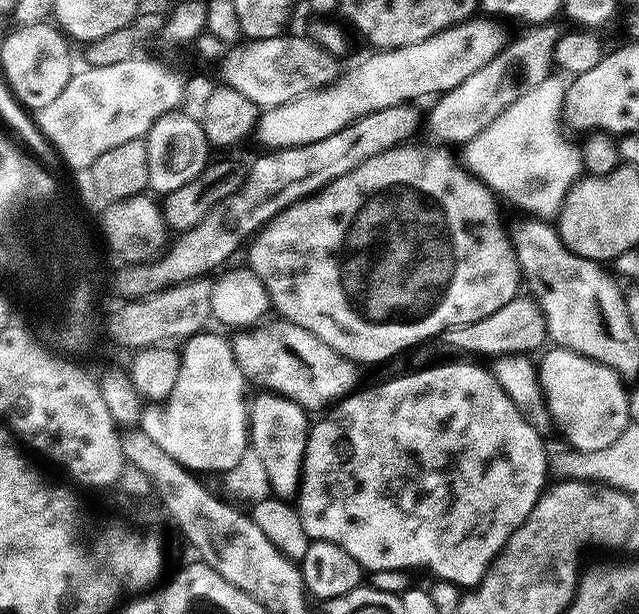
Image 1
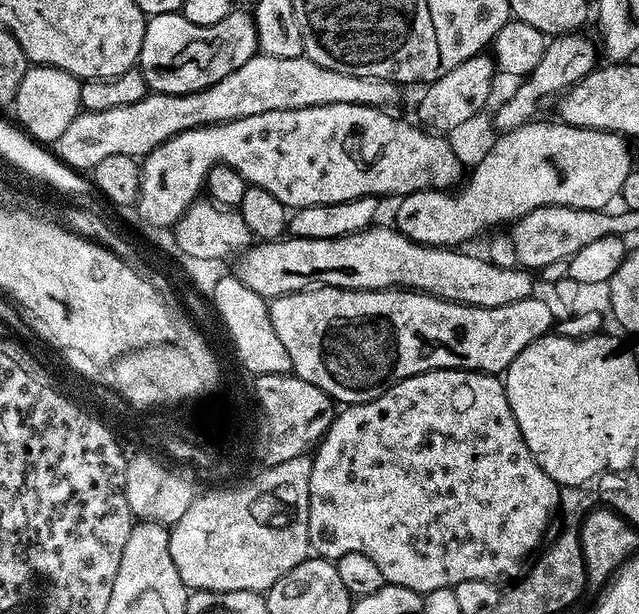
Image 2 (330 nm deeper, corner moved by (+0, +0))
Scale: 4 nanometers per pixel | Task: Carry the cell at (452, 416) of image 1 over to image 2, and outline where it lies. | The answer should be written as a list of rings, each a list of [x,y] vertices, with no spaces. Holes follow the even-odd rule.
[[[439,368],[406,378],[386,389],[378,398],[347,405],[343,411],[337,415],[312,456],[308,542],[317,557],[335,562],[346,554],[366,554],[366,558],[370,558],[370,562],[375,562],[378,570],[382,570],[385,584],[397,584],[421,594],[439,588],[455,588],[458,582],[467,579],[501,582],[500,580],[508,580],[511,576],[519,577],[525,571],[524,559],[541,547],[540,539],[548,528],[548,519],[552,512],[554,516],[557,511],[560,488],[549,478],[546,470],[538,466],[534,454],[530,454],[522,438],[522,430],[518,430],[514,410],[510,410],[504,382],[499,375],[467,372],[461,368]]]

